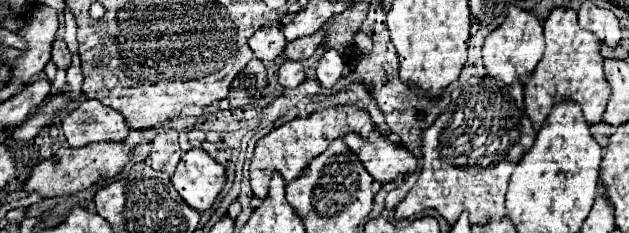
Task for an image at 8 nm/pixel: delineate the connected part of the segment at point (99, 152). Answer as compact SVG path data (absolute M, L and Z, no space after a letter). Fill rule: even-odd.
M98 142L98 144L88 144L82 148L60 148L54 156L38 162L28 180L24 182L24 192L26 194L40 194L42 198L54 198L54 196L66 196L74 194L80 190L86 190L90 184L102 180L102 178L112 178L122 168L130 162L130 150L124 148L120 142Z

